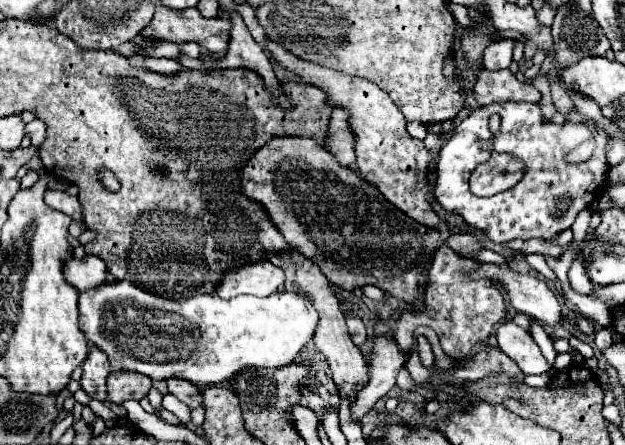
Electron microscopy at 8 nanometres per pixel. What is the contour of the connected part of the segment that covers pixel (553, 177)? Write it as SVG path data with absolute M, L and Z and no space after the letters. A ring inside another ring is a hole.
M506 101L506 103L486 105L486 107L480 107L480 109L472 111L470 117L464 119L454 129L452 139L448 139L442 145L442 149L440 149L440 161L436 165L438 179L436 179L434 195L442 203L442 207L446 211L458 213L468 225L474 225L478 229L484 229L488 233L488 237L492 241L496 241L496 243L508 243L512 239L532 239L532 237L550 239L556 231L562 231L562 229L572 227L578 211L586 209L602 193L600 189L604 189L604 185L606 185L606 173L608 173L604 147L606 147L606 135L602 135L598 129L590 127L588 123L574 123L574 125L572 123L564 123L564 125L546 123L546 121L542 121L540 107L536 103L514 103L514 101ZM492 113L498 113L502 117L502 127L500 127L500 135L498 137L494 137L490 133L490 129L488 129L488 117ZM486 139L494 139L494 151L496 153L510 153L516 159L520 159L524 163L524 175L522 175L522 179L514 187L510 187L504 193L496 193L494 197L476 197L468 189L468 179L470 179L472 171L478 167L478 164L484 161L484 153L488 153L488 151L482 151L482 145L480 145ZM588 139L594 139L594 143L596 143L596 149L594 149L592 157L588 157L582 163L568 163L566 161L566 155L572 149L576 149L580 143L588 141ZM560 195L574 195L574 199L570 201L570 205L566 207L566 211L560 217L554 217L554 201Z

